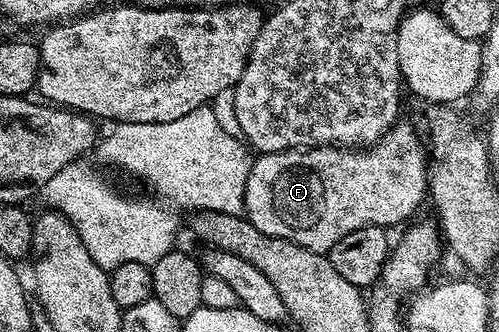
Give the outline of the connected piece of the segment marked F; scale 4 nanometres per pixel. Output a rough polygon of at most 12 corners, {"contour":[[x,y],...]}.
{"contour":[[410,122],[366,149],[260,154],[243,215],[329,253],[429,195]]}

